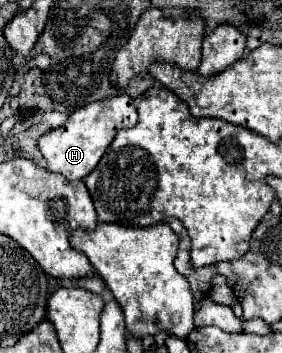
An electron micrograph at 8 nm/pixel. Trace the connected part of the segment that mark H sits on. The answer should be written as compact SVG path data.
M128 95L108 97L108 99L102 99L102 101L76 109L62 127L52 129L40 137L38 149L42 151L42 155L48 163L48 169L52 173L60 173L68 181L84 179L98 165L100 157L104 155L104 151L116 137L118 129L134 127L136 121L138 121L138 113Z

